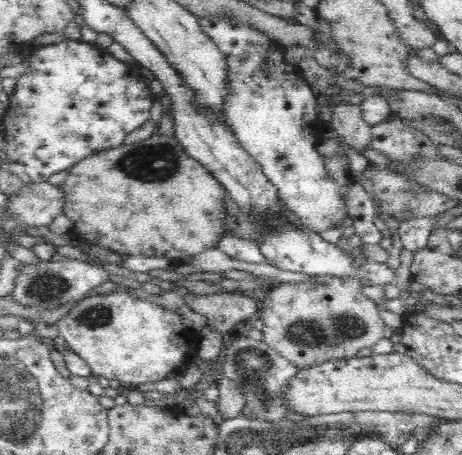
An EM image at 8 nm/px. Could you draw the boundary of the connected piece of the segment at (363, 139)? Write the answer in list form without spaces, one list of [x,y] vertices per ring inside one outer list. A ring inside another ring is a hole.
[[[349,102],[336,105],[328,126],[342,137],[345,147],[354,148],[358,153],[370,148],[371,126],[363,117],[361,105]]]

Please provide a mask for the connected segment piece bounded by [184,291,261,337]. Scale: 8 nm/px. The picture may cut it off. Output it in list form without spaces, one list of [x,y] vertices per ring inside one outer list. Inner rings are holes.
[[[240,291],[192,295],[184,297],[185,303],[196,313],[206,316],[207,326],[226,337],[234,327],[246,320],[253,321],[260,313],[259,300],[244,296]]]

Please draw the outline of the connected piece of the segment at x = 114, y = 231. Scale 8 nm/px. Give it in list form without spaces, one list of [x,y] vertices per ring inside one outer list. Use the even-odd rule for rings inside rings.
[[[154,132],[149,139],[127,145],[122,143],[116,148],[98,151],[96,154],[82,159],[79,163],[73,164],[70,167],[66,179],[57,187],[61,188],[65,198],[62,213],[73,221],[73,227],[70,233],[79,238],[86,238],[90,243],[98,245],[101,248],[110,249],[110,252],[116,252],[116,254],[124,259],[136,255],[156,258],[181,255],[183,258],[182,262],[188,262],[188,260],[194,258],[194,256],[197,256],[200,252],[206,252],[206,250],[218,246],[218,242],[222,240],[224,222],[226,222],[226,216],[228,216],[226,208],[224,208],[224,198],[226,198],[226,194],[228,193],[227,190],[223,187],[223,184],[219,183],[218,179],[214,178],[214,175],[208,171],[207,166],[202,165],[198,160],[188,155],[186,149],[182,146],[182,143],[178,141],[175,134],[172,134],[172,136],[164,136],[164,134]]]

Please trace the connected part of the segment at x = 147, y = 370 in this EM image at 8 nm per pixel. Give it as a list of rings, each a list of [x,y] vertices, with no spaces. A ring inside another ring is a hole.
[[[125,290],[112,292],[106,296],[90,296],[78,302],[78,306],[66,312],[66,318],[60,318],[55,326],[64,339],[65,346],[76,353],[91,368],[93,376],[104,376],[108,381],[118,380],[132,387],[146,382],[156,382],[185,367],[186,358],[190,355],[188,340],[183,338],[185,326],[171,309],[133,296],[133,292]]]

